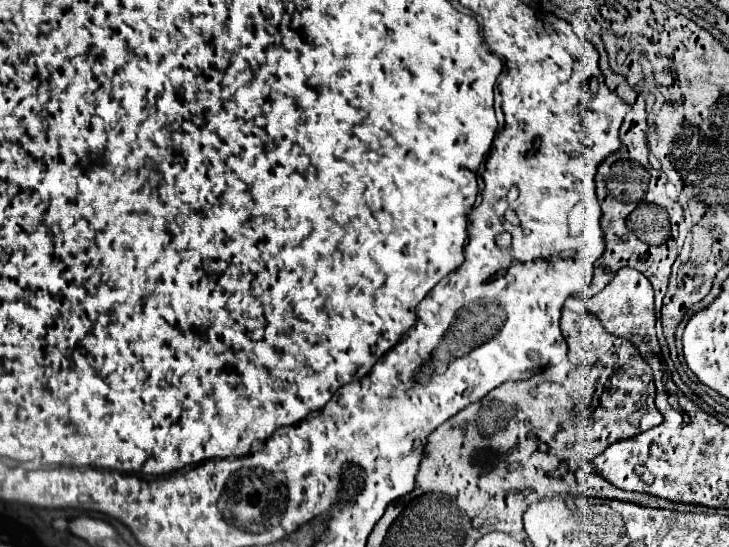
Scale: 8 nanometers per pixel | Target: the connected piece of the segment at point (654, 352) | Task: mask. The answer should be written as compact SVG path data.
M621 268L613 280L595 296L585 302L589 314L597 316L603 328L619 338L629 340L643 356L645 362L651 362L659 356L661 348L655 338L655 310L653 310L653 288L651 282L633 268Z

